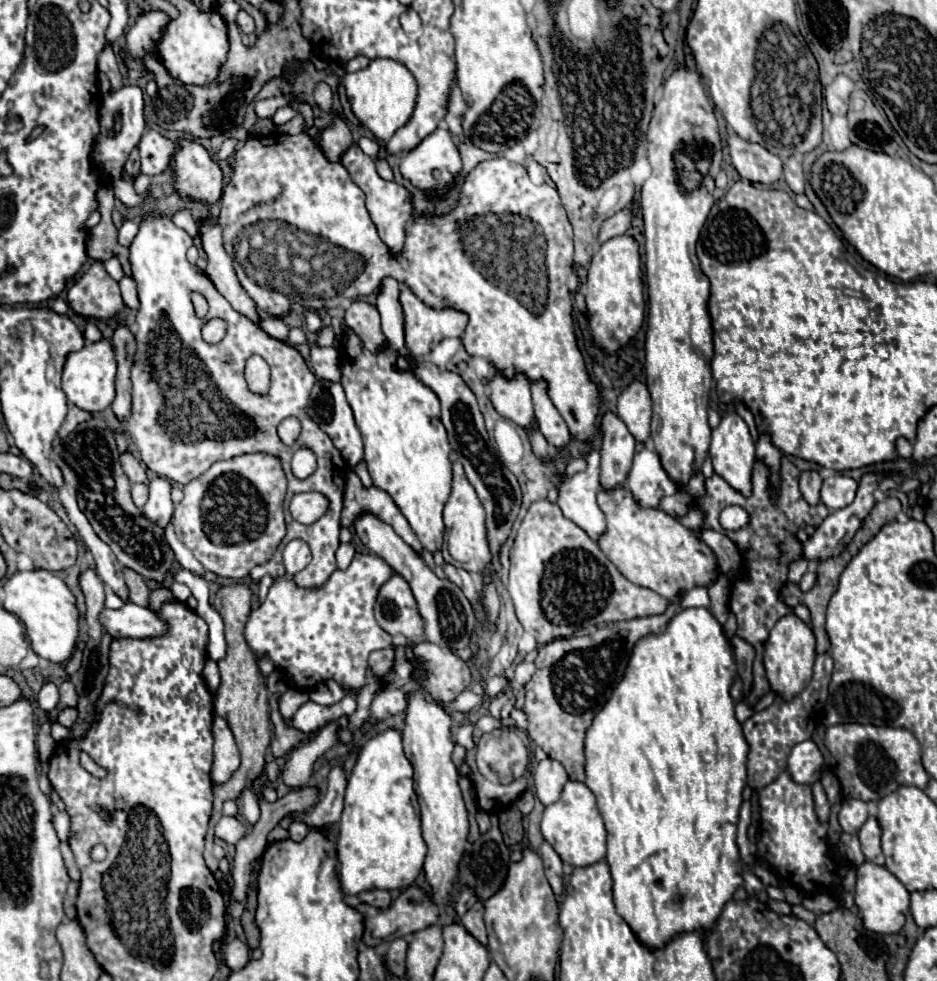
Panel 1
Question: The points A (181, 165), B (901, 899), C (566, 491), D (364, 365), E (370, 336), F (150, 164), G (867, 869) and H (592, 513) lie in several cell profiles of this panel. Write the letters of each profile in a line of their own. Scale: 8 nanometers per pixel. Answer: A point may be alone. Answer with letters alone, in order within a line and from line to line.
A
B G
C H
D
E
F

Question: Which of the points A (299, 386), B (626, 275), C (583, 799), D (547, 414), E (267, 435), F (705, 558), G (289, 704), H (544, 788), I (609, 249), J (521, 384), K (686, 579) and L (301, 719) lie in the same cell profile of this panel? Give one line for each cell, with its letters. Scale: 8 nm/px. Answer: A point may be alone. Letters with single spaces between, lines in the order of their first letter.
A E
B I
C
D
F K
G
H
J
L

